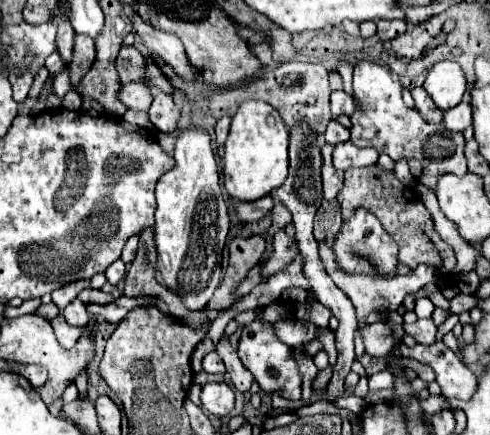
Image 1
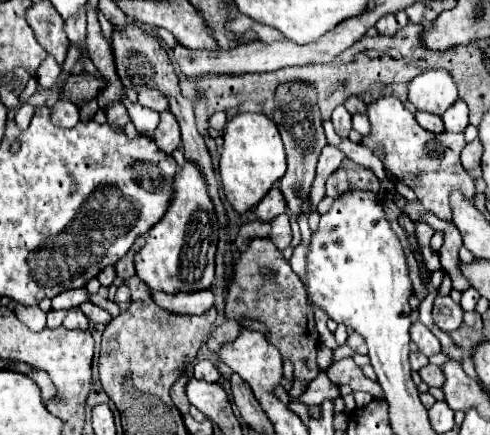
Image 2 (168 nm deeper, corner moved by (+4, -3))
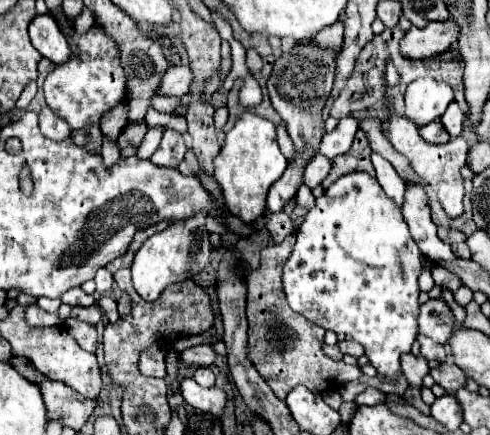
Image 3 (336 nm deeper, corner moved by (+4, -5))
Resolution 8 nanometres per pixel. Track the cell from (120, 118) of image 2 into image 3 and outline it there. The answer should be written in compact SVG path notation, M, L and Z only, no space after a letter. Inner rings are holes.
M141 122L141 124L129 124L123 134L119 136L119 148L127 148L127 146L139 146L143 136L147 132L147 126Z

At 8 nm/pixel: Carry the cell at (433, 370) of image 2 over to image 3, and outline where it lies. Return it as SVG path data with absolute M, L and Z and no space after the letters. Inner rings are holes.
M449 362L439 364L439 366L433 368L429 374L431 374L431 376L435 378L435 382L437 382L439 386L443 386L449 394L455 394L459 388L465 388L465 384L467 384L467 376L463 374L463 370L459 372L459 366L449 364Z

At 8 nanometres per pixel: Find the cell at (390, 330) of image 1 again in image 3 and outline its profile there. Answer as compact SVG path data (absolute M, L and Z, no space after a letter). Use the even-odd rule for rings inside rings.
M343 340L343 342L339 342L337 346L341 348L343 354L351 354L351 356L355 356L355 358L363 356L363 346L359 346L359 344L353 342L353 340Z

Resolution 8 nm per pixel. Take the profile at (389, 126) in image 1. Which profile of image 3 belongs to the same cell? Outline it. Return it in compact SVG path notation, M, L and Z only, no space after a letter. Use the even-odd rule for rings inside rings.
M395 116L389 122L389 130L385 132L387 140L393 144L393 148L397 152L401 152L403 156L409 158L413 170L423 178L423 182L427 182L439 196L439 202L443 206L443 210L447 212L447 216L455 218L463 214L463 178L461 178L461 166L465 164L467 158L467 142L459 136L459 138L451 138L447 144L443 146L431 146L427 142L423 142L423 138L419 136L419 128L403 118L403 116Z

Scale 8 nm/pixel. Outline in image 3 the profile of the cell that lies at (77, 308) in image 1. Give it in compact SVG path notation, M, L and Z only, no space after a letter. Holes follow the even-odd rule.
M69 318L65 322L65 328L77 340L77 344L83 350L87 350L87 352L95 352L97 350L97 330L95 330L95 326L85 324L85 322L79 322L75 318Z

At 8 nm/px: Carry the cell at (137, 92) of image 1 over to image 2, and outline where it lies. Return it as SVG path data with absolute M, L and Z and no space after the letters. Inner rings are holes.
M143 88L139 92L139 104L147 106L147 108L151 108L155 112L163 112L167 108L167 98L161 92L155 92L151 88Z

